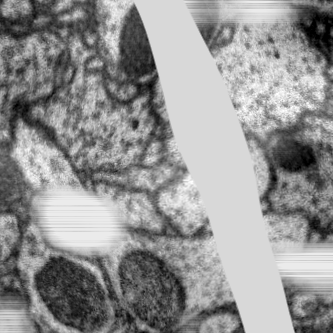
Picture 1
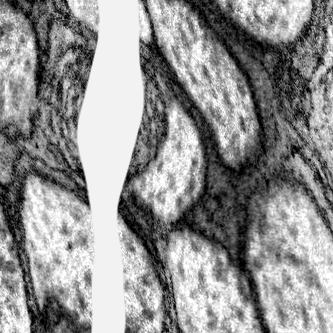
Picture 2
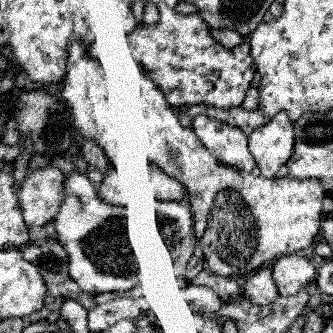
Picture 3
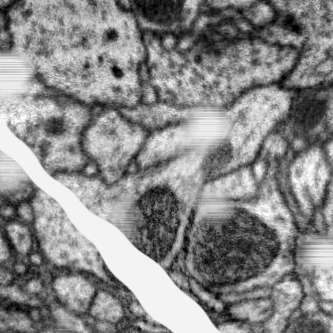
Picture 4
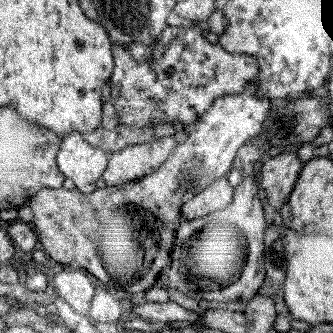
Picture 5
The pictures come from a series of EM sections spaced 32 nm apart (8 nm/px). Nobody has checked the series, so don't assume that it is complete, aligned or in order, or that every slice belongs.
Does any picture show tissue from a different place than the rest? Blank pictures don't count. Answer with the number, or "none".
2

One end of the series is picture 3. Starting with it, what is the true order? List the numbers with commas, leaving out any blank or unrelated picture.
3, 1, 5, 4

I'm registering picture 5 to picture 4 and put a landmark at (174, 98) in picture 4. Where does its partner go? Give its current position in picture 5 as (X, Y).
(137, 118)

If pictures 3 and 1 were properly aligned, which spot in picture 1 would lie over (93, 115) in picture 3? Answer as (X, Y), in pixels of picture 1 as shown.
(39, 173)

